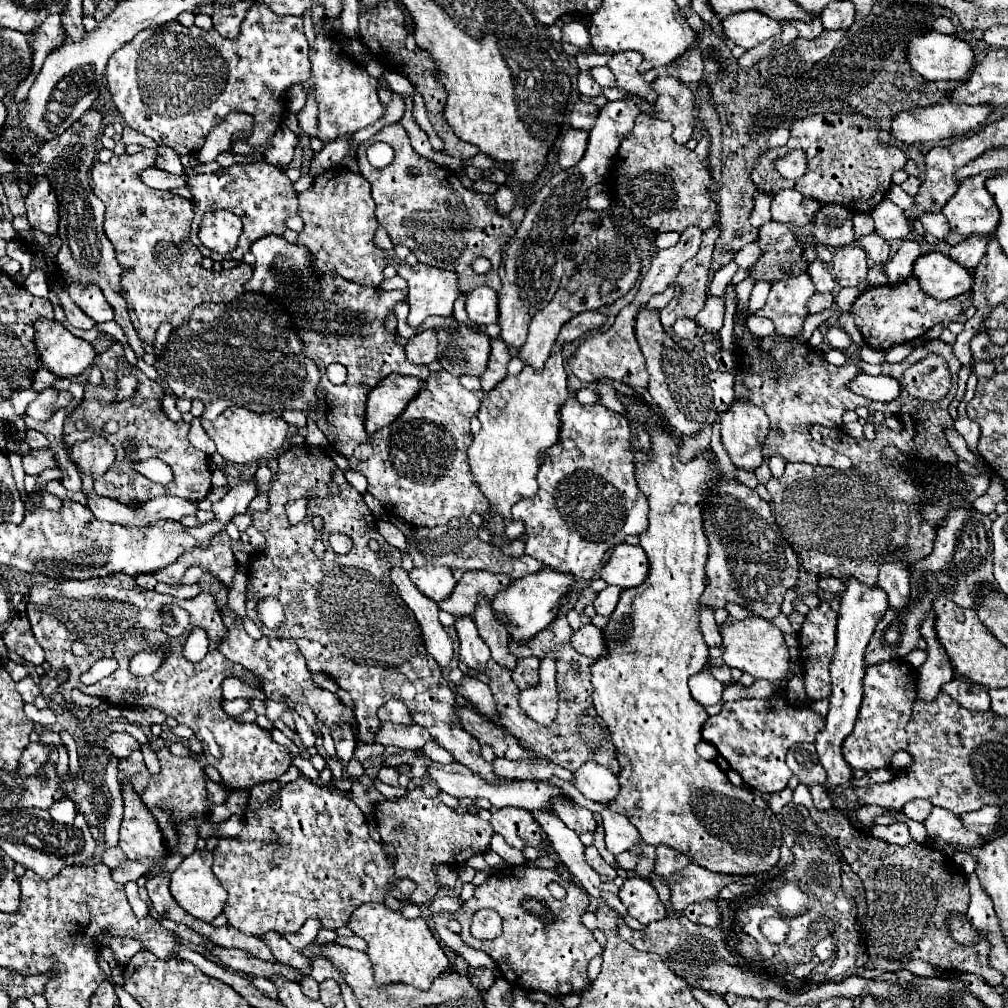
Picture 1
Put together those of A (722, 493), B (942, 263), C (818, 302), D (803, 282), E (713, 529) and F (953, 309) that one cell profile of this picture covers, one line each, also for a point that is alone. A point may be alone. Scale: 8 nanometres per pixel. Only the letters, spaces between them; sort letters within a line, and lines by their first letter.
A E
B
C
D
F

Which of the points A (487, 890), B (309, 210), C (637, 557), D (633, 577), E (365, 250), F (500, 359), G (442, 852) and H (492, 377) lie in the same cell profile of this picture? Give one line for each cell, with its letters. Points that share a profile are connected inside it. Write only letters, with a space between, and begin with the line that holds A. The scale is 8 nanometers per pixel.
A
B E
C D
F H
G

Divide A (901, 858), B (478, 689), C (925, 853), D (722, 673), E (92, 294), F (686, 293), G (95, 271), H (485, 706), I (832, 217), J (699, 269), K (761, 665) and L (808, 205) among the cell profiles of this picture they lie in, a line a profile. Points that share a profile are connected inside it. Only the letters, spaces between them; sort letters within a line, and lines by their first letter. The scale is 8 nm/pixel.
A C
B H
D
E
F J
G
I
K
L

